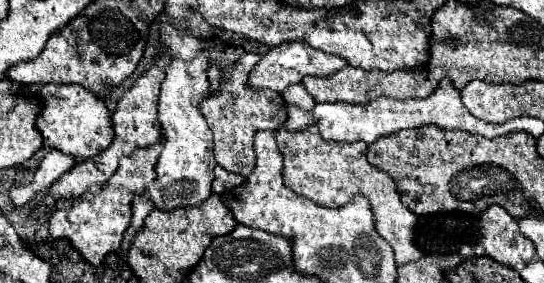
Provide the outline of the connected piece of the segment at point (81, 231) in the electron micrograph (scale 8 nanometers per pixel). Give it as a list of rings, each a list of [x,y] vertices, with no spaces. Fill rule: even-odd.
[[[164,140],[150,148],[138,148],[130,156],[124,156],[118,164],[118,170],[114,176],[98,190],[98,192],[86,192],[78,196],[72,202],[62,204],[52,216],[50,216],[50,236],[54,240],[68,240],[92,266],[100,266],[104,256],[110,252],[116,252],[120,248],[120,242],[124,238],[124,232],[130,224],[132,212],[130,202],[134,194],[142,194],[144,188],[154,180],[154,162],[158,160],[158,154],[162,152]]]

